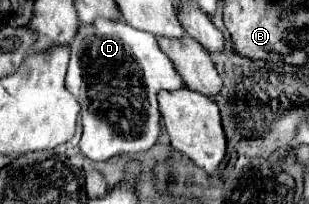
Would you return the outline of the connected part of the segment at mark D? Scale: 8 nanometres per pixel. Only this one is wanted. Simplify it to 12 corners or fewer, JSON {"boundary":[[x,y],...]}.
{"boundary":[[81,24],[67,88],[93,162],[151,150],[159,92],[185,88],[157,38]]}

